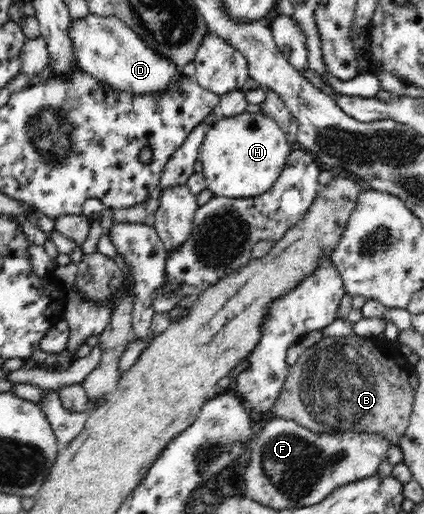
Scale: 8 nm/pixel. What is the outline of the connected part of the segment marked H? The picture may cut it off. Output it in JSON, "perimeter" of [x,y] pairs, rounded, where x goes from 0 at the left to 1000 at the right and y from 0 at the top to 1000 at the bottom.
{"perimeter":[[[575,218],[552,228],[519,228],[495,245],[495,253],[481,265],[465,311],[476,313],[483,354],[502,381],[552,387],[599,383],[627,375],[646,360],[646,352],[663,344],[684,302],[684,282],[686,276],[677,272],[663,245],[639,228],[618,218]]]}

